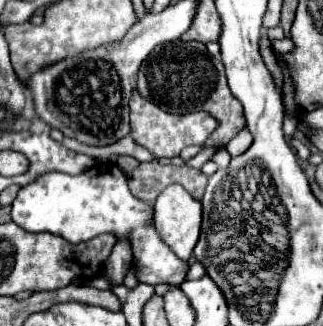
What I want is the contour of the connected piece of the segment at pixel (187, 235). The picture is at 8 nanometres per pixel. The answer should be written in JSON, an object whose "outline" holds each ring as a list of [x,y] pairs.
{"outline":[[[171,184],[155,200],[153,224],[161,240],[181,260],[189,260],[199,238],[201,202],[193,200],[181,184]]]}

